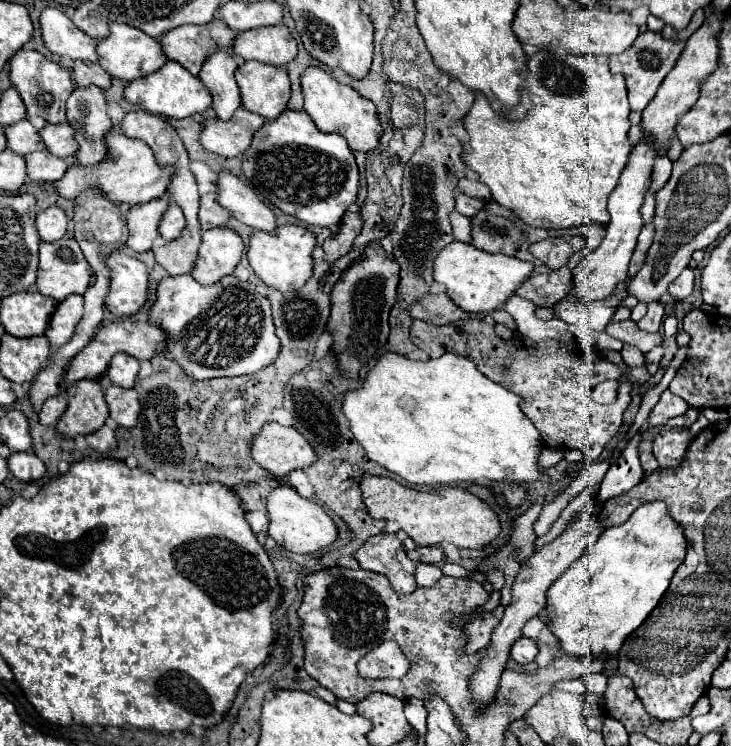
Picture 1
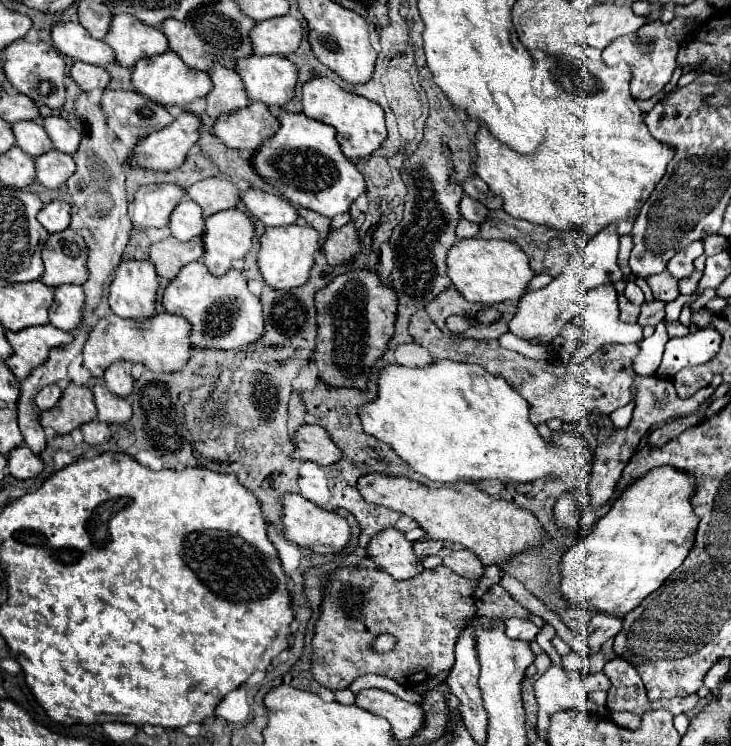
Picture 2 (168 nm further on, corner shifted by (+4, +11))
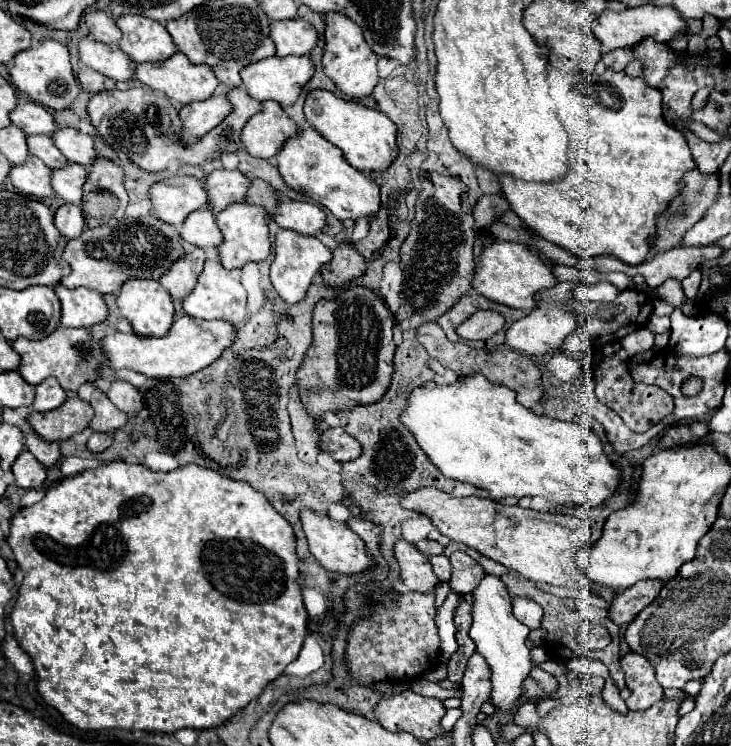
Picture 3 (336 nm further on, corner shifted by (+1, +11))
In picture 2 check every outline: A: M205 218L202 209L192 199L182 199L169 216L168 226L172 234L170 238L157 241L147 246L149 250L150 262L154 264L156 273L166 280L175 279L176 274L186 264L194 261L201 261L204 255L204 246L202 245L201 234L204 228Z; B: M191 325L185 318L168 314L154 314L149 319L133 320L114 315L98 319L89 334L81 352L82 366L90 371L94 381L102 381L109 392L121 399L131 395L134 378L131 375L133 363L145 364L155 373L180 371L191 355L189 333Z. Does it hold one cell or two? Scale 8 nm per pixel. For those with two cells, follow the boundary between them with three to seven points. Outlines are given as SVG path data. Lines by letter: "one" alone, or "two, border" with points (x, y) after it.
A: two, border (171, 237), (173, 236), (182, 241), (199, 238)
B: two, border (132, 363), (124, 359), (114, 361), (103, 372), (101, 380)

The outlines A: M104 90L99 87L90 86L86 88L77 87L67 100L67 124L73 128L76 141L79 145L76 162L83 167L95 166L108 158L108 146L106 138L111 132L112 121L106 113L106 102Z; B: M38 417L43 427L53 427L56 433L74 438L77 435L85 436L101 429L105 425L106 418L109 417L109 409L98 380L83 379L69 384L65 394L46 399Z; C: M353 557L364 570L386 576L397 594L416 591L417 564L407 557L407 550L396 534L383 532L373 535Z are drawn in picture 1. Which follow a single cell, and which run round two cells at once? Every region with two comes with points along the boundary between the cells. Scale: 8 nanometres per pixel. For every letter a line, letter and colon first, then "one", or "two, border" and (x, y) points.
A: one
B: two, border (65, 394), (67, 404), (55, 422), (55, 427)
C: one

